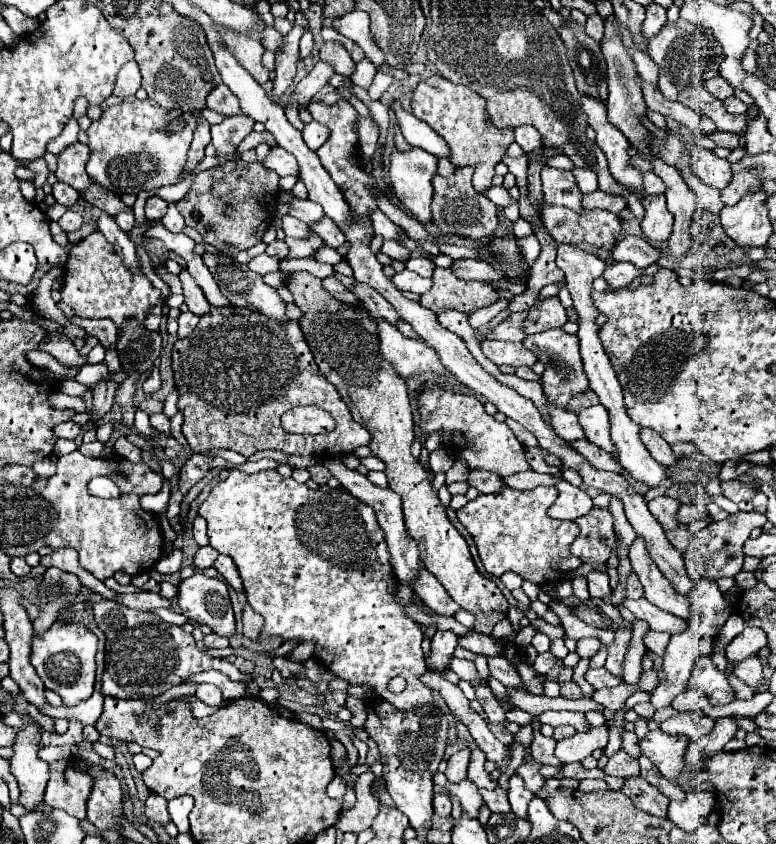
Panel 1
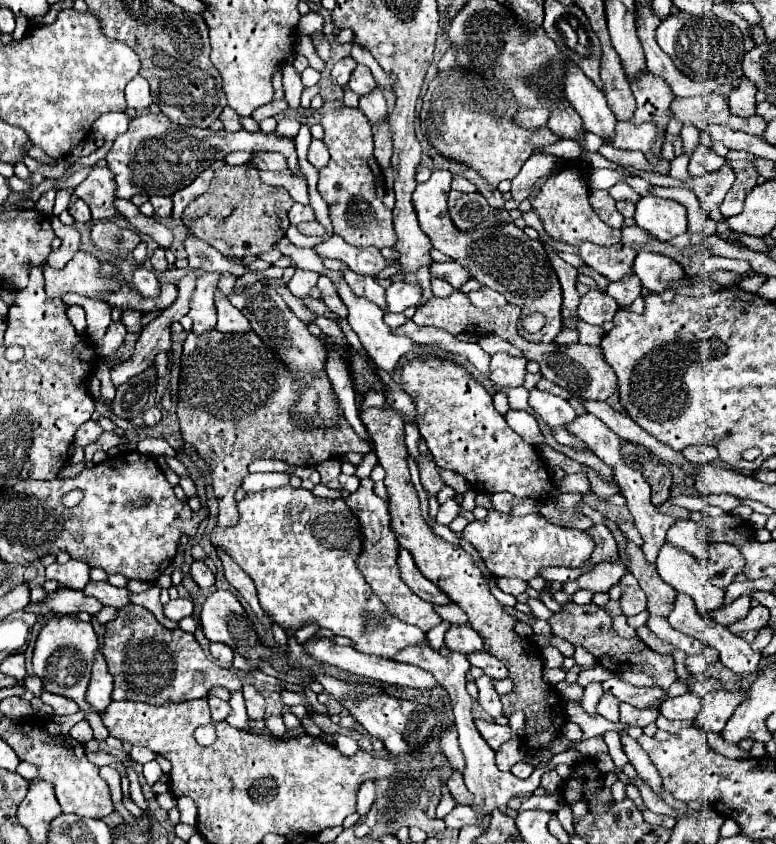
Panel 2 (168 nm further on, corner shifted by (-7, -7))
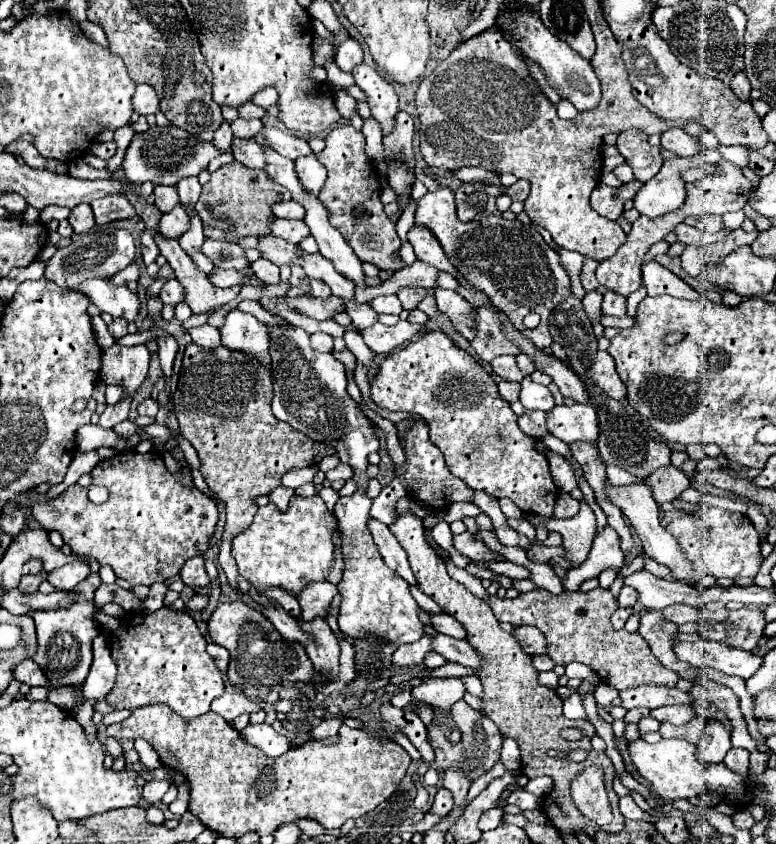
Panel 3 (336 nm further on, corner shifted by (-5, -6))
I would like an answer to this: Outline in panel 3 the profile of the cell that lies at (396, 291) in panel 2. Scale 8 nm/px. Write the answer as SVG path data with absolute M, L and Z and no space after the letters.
M386 295L386 297L376 297L370 307L376 311L376 313L390 313L390 315L400 315L402 313L402 307L400 307L400 301L396 295Z

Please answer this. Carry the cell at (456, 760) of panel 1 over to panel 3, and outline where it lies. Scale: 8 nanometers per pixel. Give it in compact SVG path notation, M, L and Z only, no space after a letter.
M442 787L442 789L436 793L434 805L432 805L430 811L436 813L436 815L448 815L450 809L452 809L452 793L450 793L448 789Z

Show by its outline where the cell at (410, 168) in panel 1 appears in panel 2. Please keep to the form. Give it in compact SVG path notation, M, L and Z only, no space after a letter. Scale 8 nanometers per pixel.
M436 170L428 182L416 186L412 194L412 204L418 214L420 228L432 240L432 246L442 254L450 256L454 262L470 268L472 278L482 282L484 286L498 290L510 304L518 304L522 308L522 318L540 312L546 318L544 330L530 334L518 321L518 334L528 342L552 342L562 330L562 290L558 284L558 276L550 268L550 260L544 252L544 244L540 240L530 240L524 230L514 224L494 226L480 232L460 232L454 228L454 222L448 216L446 196L450 192L452 174L448 170Z

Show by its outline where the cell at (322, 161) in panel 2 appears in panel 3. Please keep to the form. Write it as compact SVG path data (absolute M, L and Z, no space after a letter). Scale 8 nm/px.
M316 155L296 159L296 175L298 175L302 189L318 197L318 193L322 191L326 183L326 171L324 171L324 165L316 159Z

